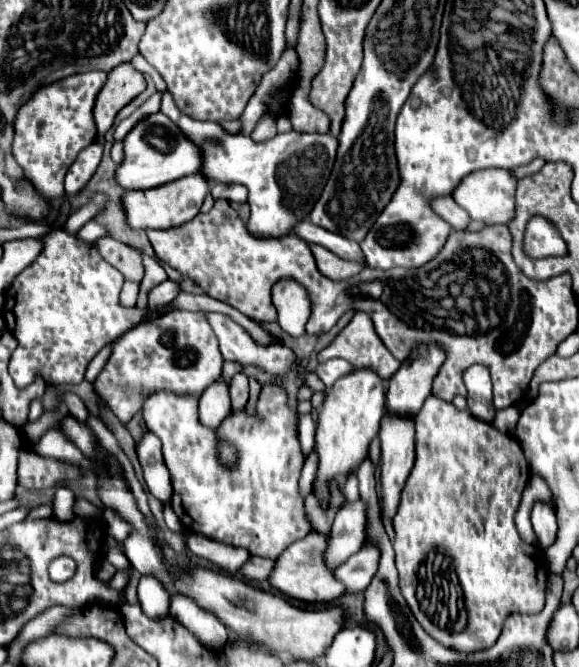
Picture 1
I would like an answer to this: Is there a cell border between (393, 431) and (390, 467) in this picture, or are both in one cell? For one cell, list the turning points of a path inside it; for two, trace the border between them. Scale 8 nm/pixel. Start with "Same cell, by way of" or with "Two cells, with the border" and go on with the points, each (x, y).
Same cell, by way of (393, 467)

